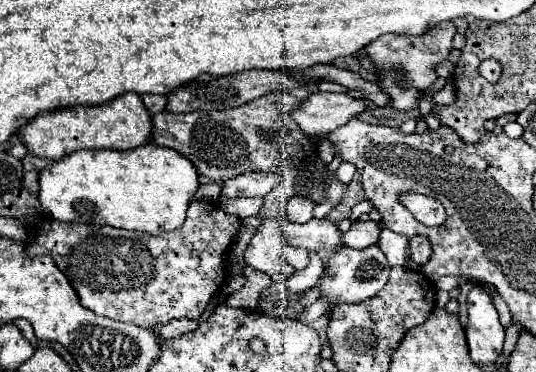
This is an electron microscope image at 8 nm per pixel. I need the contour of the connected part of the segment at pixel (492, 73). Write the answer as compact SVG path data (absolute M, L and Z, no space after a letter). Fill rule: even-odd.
M487 59L479 66L479 72L485 79L494 84L500 78L502 68L497 60Z

